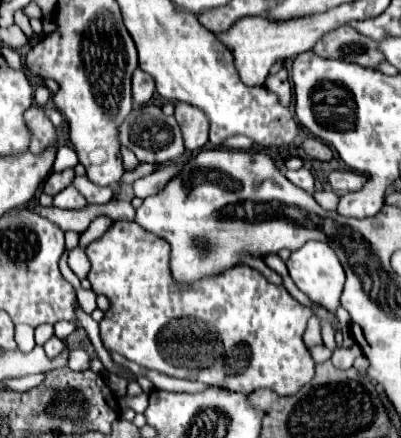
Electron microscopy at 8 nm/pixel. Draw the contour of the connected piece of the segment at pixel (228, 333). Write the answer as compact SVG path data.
M128 220L112 222L98 240L86 246L86 254L92 262L88 274L92 290L110 300L110 310L100 320L100 338L110 354L120 354L148 370L174 378L198 380L242 394L270 388L280 396L292 396L314 378L316 364L302 342L312 310L294 300L282 284L270 284L258 270L250 266L234 266L218 278L204 278L202 282L194 282L194 286L178 286L178 282L170 278L168 268L170 244Z

